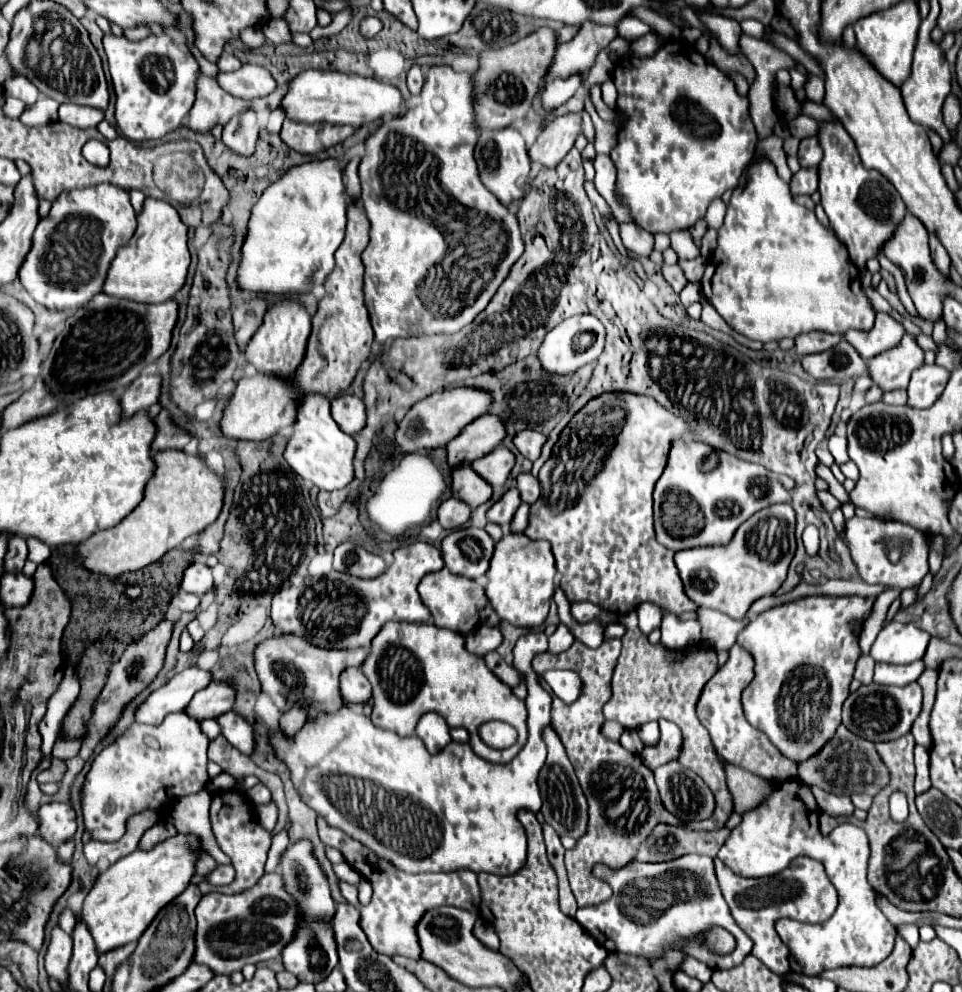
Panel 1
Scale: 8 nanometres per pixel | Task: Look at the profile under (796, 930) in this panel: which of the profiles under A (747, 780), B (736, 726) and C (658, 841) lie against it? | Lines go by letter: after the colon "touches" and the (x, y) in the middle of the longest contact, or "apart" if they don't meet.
A: touches (761, 800)
B: touches (781, 782)
C: touches (723, 843)

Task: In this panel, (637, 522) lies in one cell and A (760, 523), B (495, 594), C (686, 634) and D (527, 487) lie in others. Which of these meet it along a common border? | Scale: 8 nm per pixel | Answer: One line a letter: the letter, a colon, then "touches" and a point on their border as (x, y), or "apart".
A: touches (682, 583)
B: touches (551, 551)
C: touches (670, 612)
D: touches (540, 492)

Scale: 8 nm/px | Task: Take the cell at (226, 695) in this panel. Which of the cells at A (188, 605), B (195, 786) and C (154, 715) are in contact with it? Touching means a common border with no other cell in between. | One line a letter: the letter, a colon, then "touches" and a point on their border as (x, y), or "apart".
A: apart
B: touches (192, 716)
C: touches (196, 693)

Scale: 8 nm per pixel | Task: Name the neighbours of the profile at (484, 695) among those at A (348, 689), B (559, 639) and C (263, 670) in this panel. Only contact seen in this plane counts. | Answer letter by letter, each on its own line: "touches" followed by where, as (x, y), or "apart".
A: touches (367, 679)
B: apart
C: touches (365, 658)

